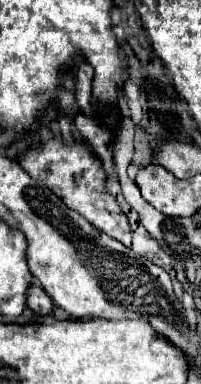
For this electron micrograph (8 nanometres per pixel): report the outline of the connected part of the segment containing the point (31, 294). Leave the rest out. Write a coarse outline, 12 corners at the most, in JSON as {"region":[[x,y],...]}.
{"region":[[38,285],[26,291],[26,305],[38,315],[48,315],[52,299]]}

